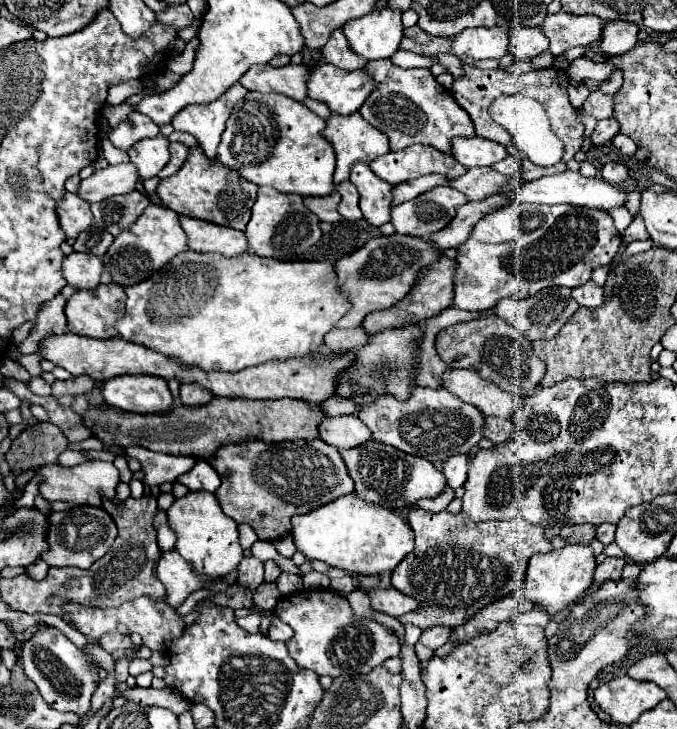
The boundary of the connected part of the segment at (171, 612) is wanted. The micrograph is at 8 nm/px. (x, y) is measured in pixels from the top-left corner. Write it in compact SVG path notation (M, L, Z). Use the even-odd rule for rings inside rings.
M148 595L138 597L138 599L132 599L132 601L126 601L120 607L108 607L108 609L84 607L84 605L78 605L78 603L72 603L72 601L66 603L62 609L68 615L72 627L76 631L80 631L82 635L90 637L90 641L86 643L84 649L86 647L91 648L95 645L100 646L98 641L106 633L122 633L122 635L138 633L148 649L152 649L152 651L154 649L168 651L170 645L172 645L172 641L178 639L184 633L184 629L186 629L184 617L178 615L178 611L166 599L152 599Z

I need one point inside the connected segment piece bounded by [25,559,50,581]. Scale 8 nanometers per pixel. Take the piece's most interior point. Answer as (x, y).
(37, 570)

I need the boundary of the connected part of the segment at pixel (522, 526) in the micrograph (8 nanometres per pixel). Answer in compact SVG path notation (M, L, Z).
M412 509L408 513L408 523L414 531L414 551L402 559L402 563L392 573L392 585L418 601L418 609L400 619L402 625L416 625L420 629L428 627L458 627L468 623L482 607L518 591L524 583L528 559L534 553L548 553L552 549L550 541L544 537L544 529L526 523L524 519L512 521L484 521L466 523L462 513L452 515L448 511L428 513L424 509Z

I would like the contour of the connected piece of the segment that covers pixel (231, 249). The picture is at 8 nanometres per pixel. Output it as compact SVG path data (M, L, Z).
M180 217L180 223L188 235L192 251L220 253L224 257L238 257L248 251L248 241L242 231L190 217Z

